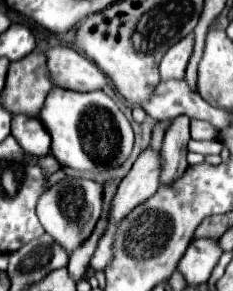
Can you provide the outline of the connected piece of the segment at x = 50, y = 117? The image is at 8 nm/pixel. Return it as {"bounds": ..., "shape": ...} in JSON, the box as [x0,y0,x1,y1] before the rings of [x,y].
{"bounds":[40,87,134,175],"shape":[[[52,87],[40,111],[40,121],[52,137],[52,155],[58,159],[58,163],[84,175],[102,173],[110,167],[120,167],[134,145],[130,121],[102,89],[80,93]]]}

